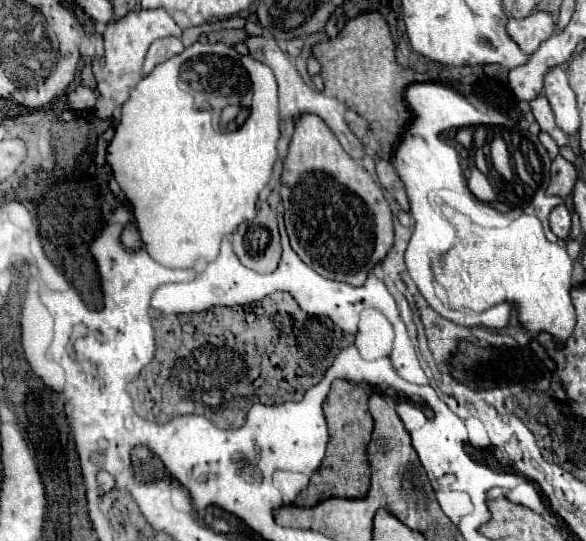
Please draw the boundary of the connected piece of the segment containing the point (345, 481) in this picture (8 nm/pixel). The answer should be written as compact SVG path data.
M339 379L339 387L331 387L323 413L329 425L329 443L325 459L311 479L311 499L315 503L329 497L345 497L345 499L361 499L369 489L369 461L367 461L367 443L371 441L373 417L367 409L371 389L367 385L355 385Z

